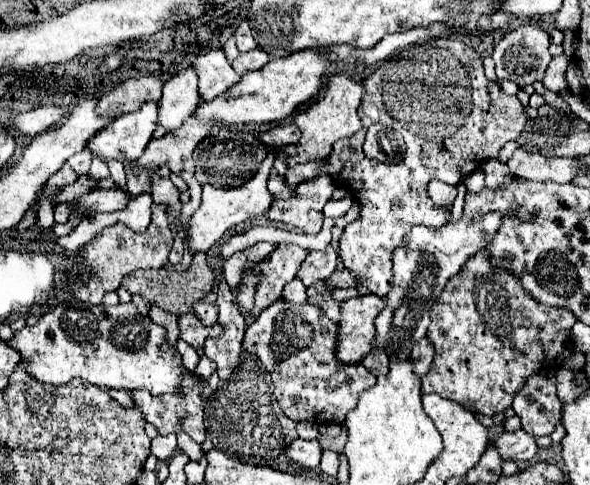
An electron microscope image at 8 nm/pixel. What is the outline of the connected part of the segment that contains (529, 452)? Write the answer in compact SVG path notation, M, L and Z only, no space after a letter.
M523 429L515 433L501 433L493 441L493 447L505 461L529 461L537 451L535 437L527 435Z

